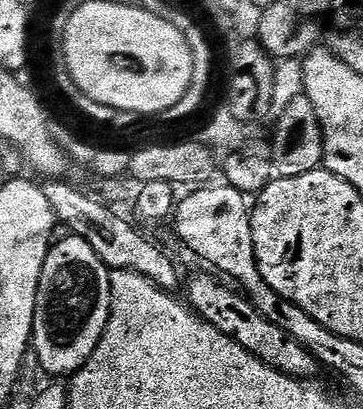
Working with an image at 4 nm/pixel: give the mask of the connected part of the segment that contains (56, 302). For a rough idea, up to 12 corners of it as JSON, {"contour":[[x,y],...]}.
{"contour":[[87,240],[54,241],[31,339],[57,380],[87,364],[113,307]]}

